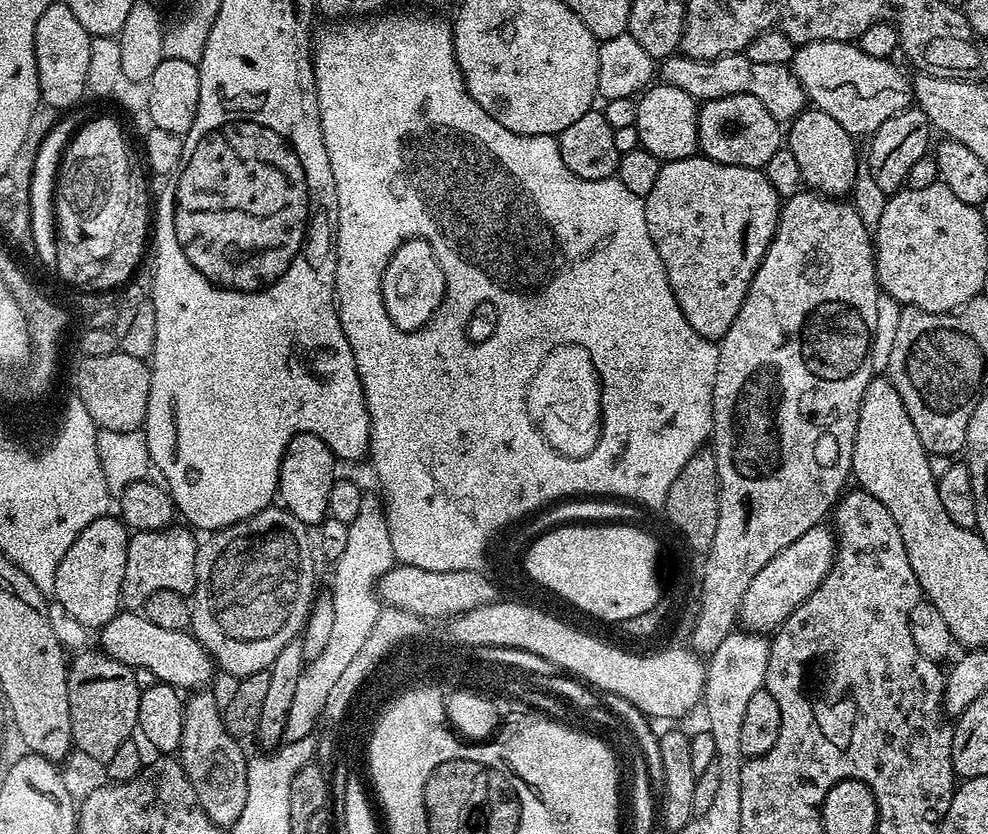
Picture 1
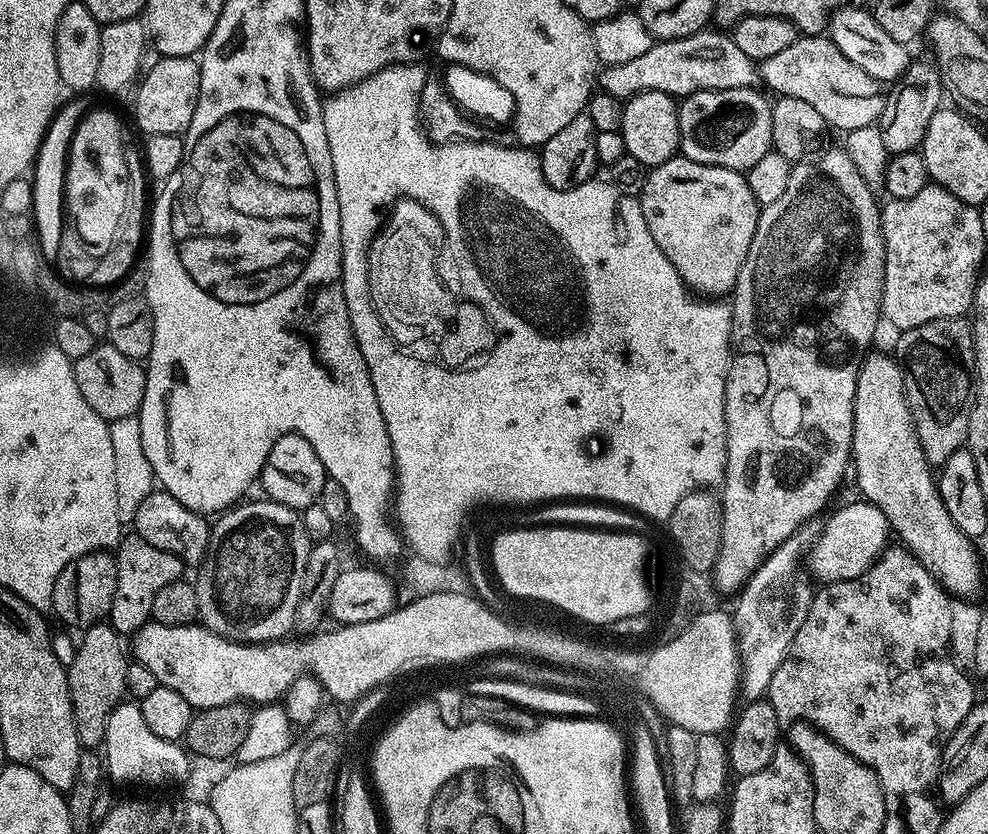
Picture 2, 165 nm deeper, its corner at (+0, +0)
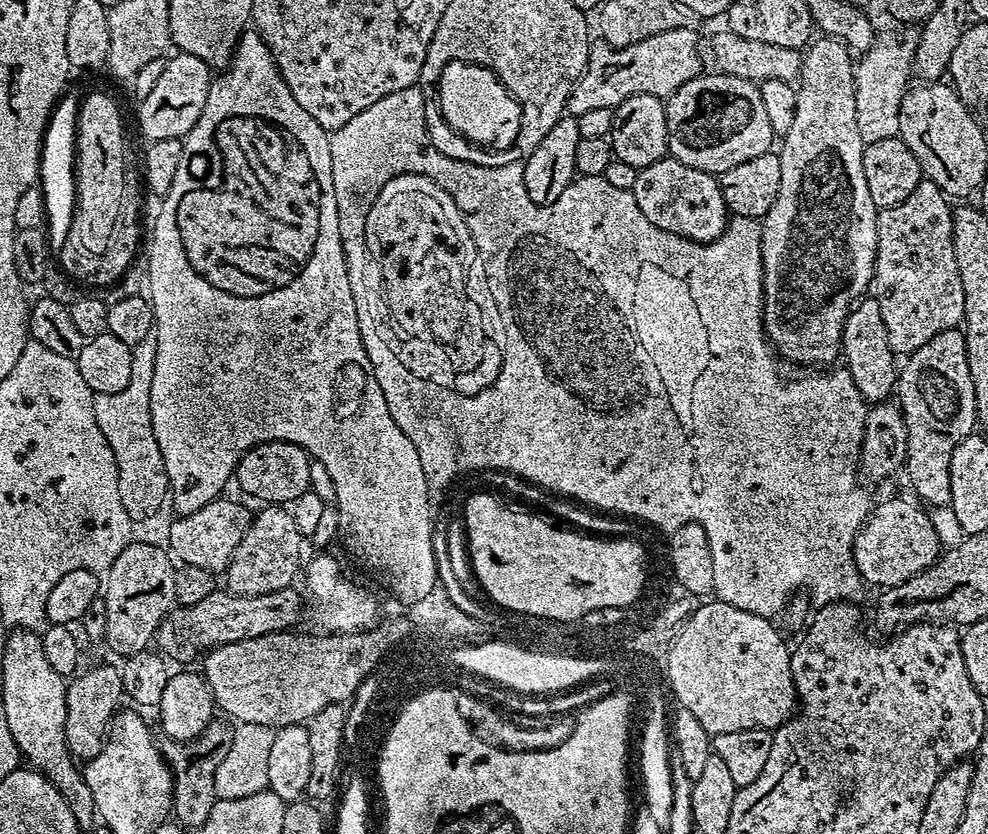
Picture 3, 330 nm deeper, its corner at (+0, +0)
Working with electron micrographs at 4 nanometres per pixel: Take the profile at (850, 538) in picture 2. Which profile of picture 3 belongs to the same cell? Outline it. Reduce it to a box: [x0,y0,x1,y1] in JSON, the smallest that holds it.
[852,500,940,590]

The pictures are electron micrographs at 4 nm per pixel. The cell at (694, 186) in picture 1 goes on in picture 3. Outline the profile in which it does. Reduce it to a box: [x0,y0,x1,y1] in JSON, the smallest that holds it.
[631,158,730,244]

